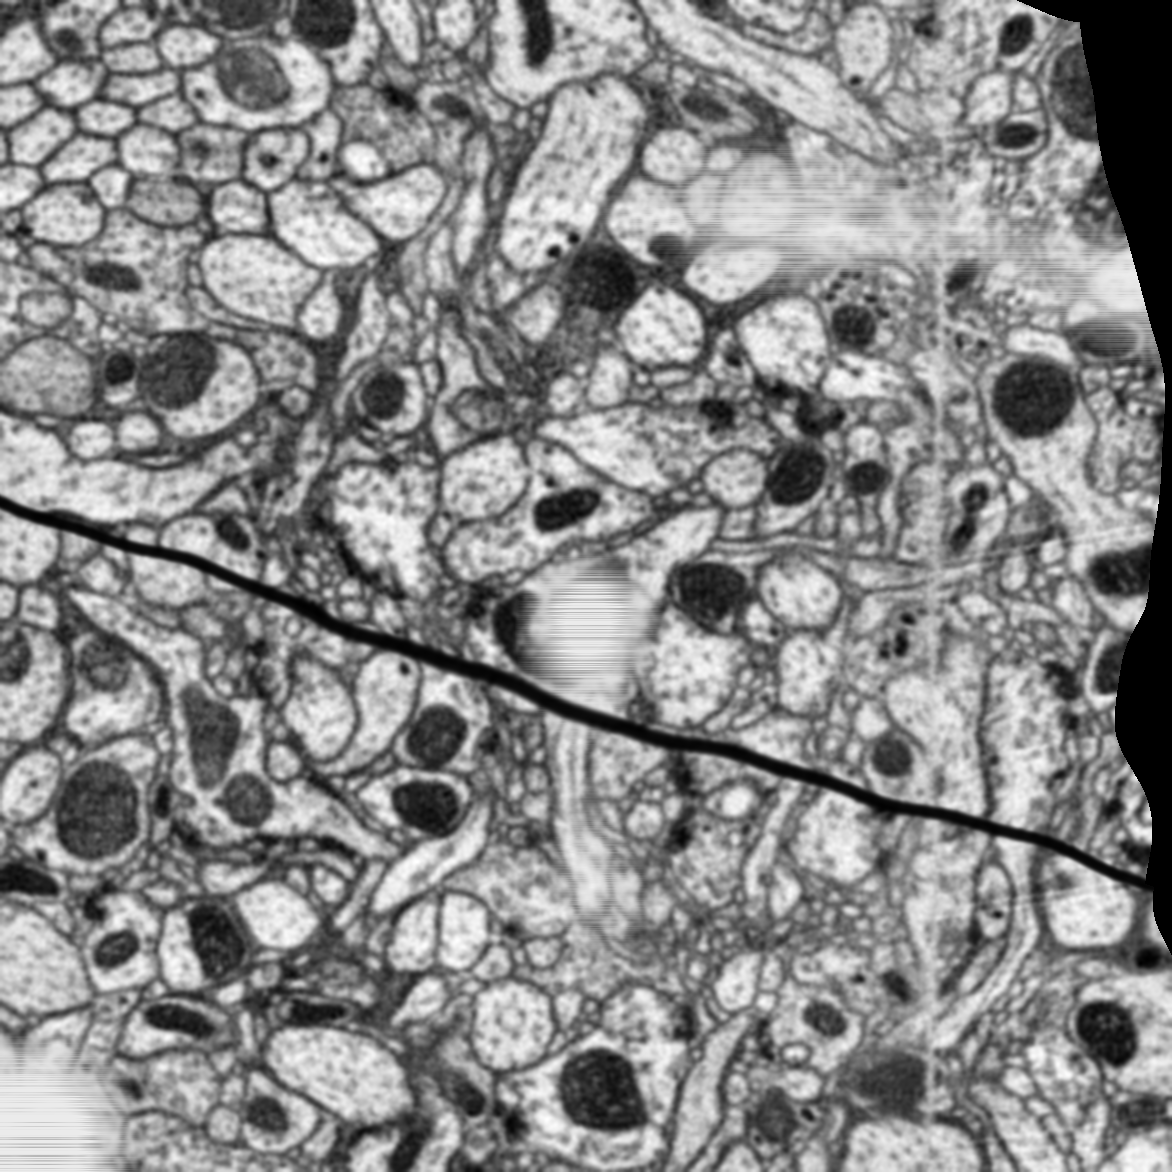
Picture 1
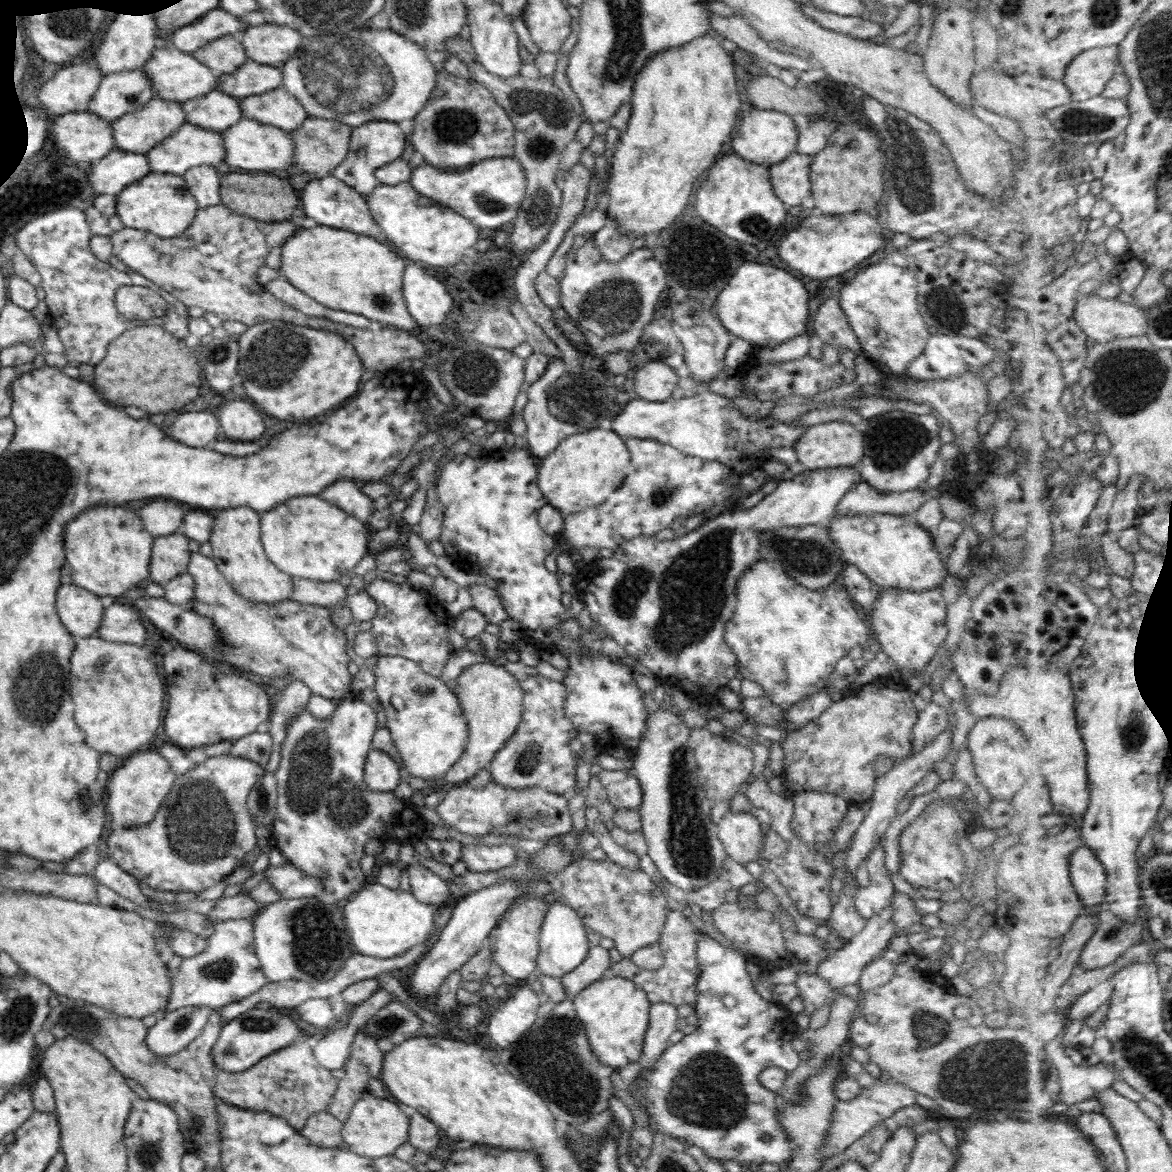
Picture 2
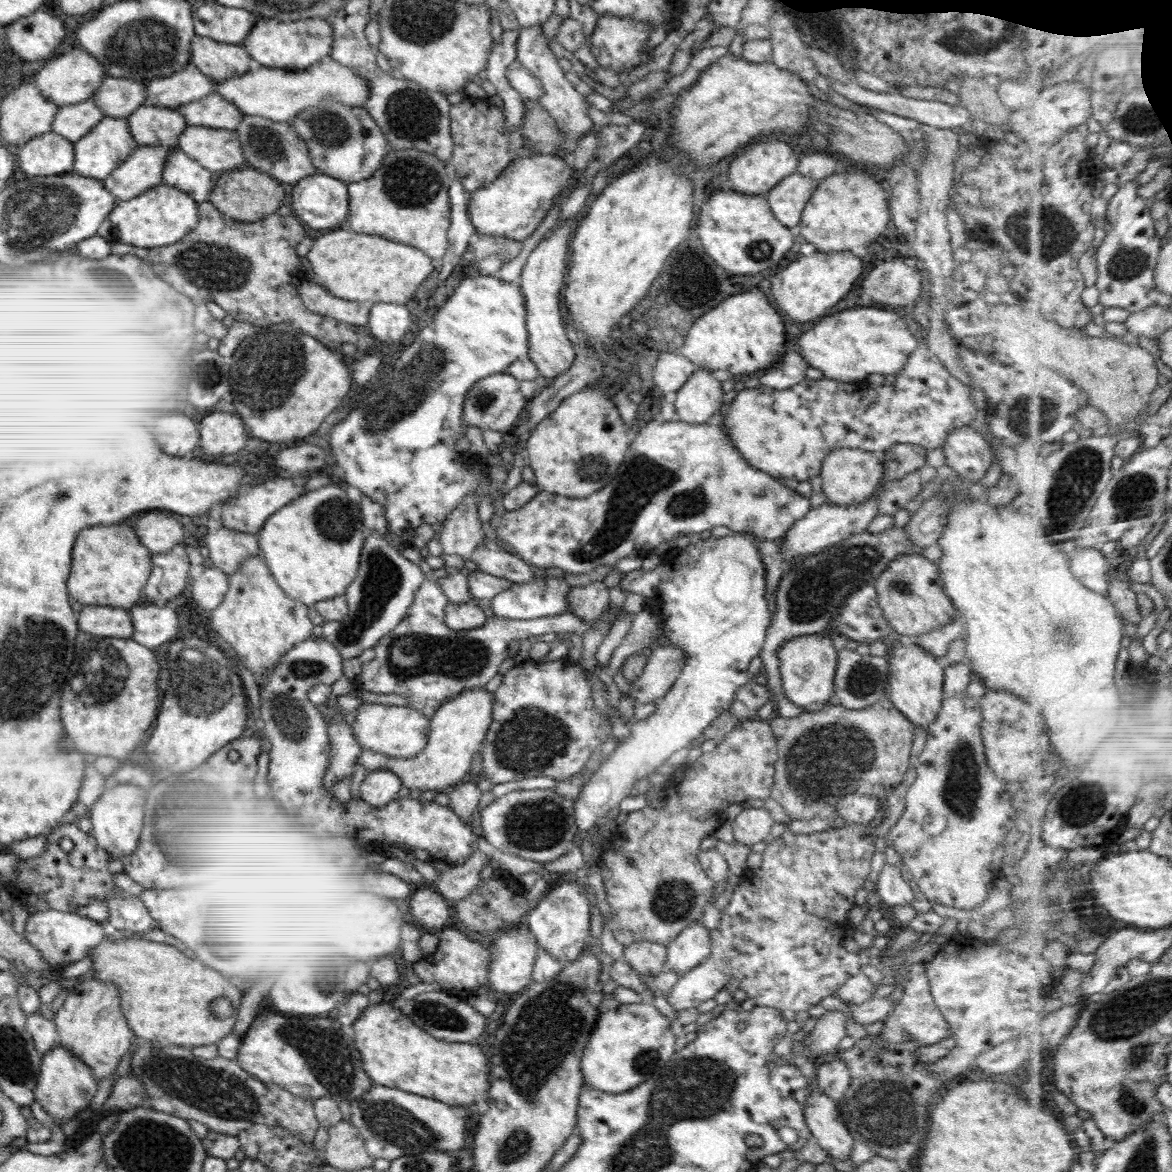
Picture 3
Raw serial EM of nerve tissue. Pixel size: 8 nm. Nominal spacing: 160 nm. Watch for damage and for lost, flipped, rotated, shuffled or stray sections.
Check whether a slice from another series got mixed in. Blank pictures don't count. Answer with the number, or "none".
none

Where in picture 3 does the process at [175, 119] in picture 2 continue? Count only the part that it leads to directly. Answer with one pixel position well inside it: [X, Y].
[98, 154]

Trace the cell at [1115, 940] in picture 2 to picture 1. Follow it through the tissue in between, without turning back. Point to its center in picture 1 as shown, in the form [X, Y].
[971, 978]

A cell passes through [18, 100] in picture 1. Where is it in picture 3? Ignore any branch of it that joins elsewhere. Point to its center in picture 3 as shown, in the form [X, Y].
[72, 122]

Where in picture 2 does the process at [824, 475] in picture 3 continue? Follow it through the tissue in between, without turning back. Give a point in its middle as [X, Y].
[834, 444]

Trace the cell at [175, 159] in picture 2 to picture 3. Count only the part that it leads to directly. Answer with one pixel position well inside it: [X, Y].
[144, 169]

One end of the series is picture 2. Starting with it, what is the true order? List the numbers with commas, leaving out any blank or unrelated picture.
2, 1, 3

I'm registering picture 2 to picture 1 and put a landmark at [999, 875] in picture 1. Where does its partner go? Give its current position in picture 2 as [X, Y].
[1097, 875]

